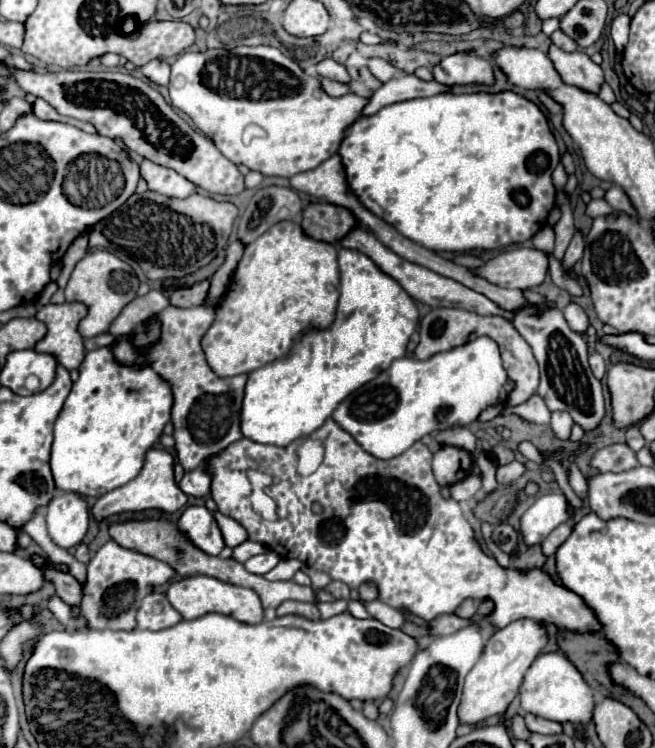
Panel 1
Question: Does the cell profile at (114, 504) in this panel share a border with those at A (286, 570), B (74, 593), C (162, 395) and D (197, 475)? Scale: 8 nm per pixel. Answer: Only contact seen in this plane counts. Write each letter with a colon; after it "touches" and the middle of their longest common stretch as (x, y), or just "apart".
A: apart
B: apart
C: touches (130, 479)
D: touches (181, 490)

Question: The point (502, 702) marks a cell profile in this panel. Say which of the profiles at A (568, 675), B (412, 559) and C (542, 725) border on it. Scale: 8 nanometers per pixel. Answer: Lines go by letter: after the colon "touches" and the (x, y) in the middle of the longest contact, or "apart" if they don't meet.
A: touches (525, 674)
B: touches (518, 619)
C: apart

